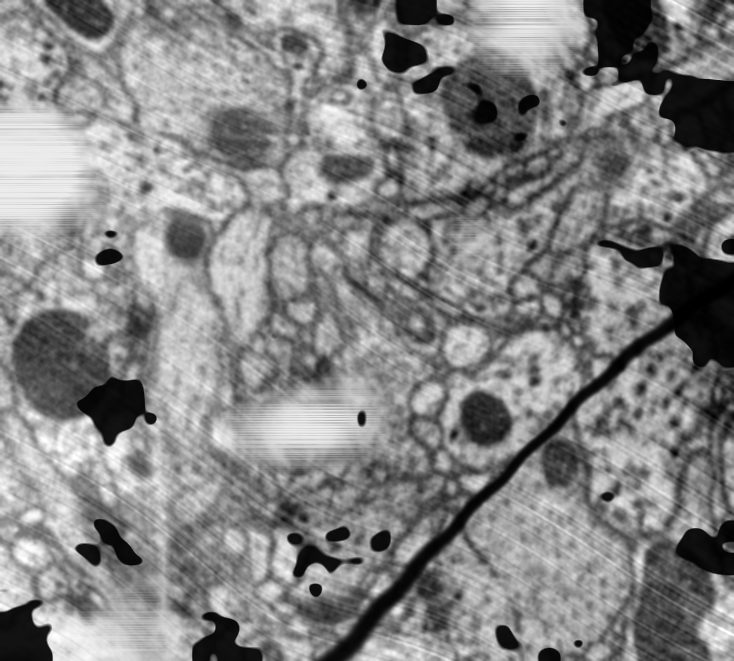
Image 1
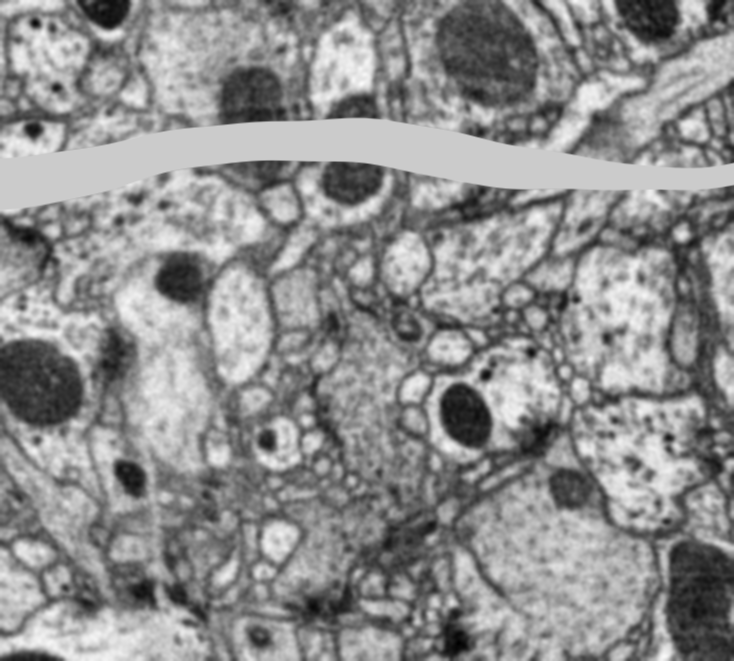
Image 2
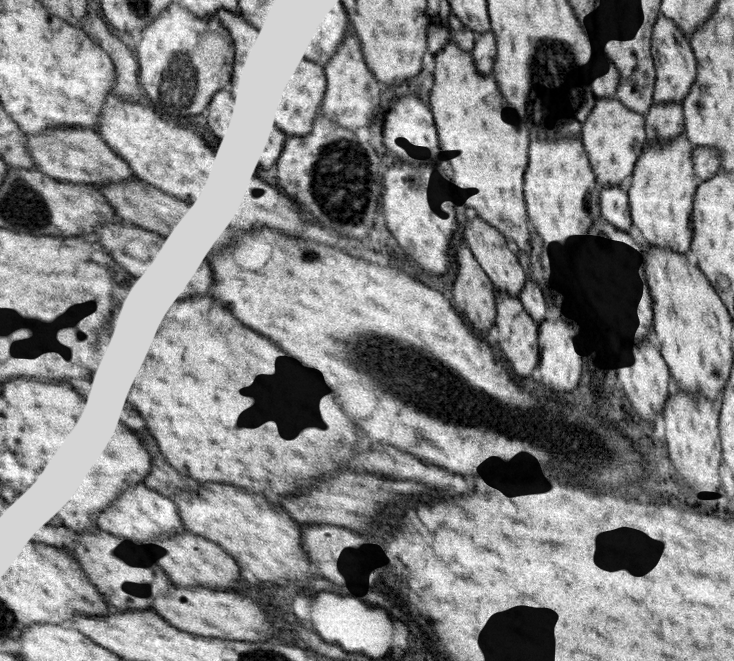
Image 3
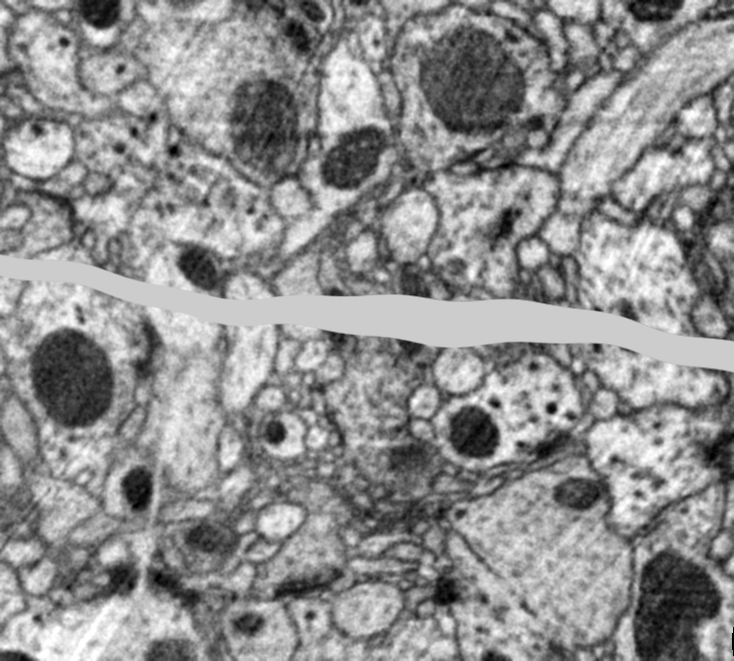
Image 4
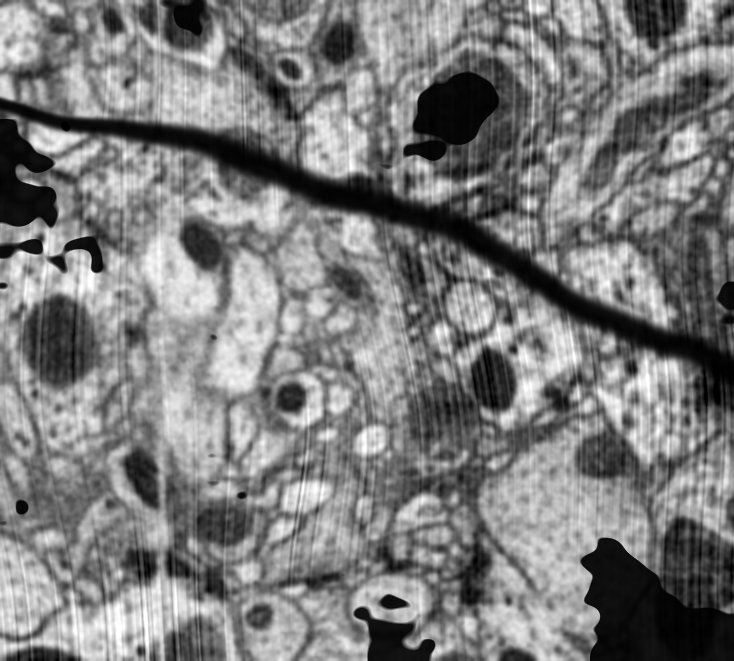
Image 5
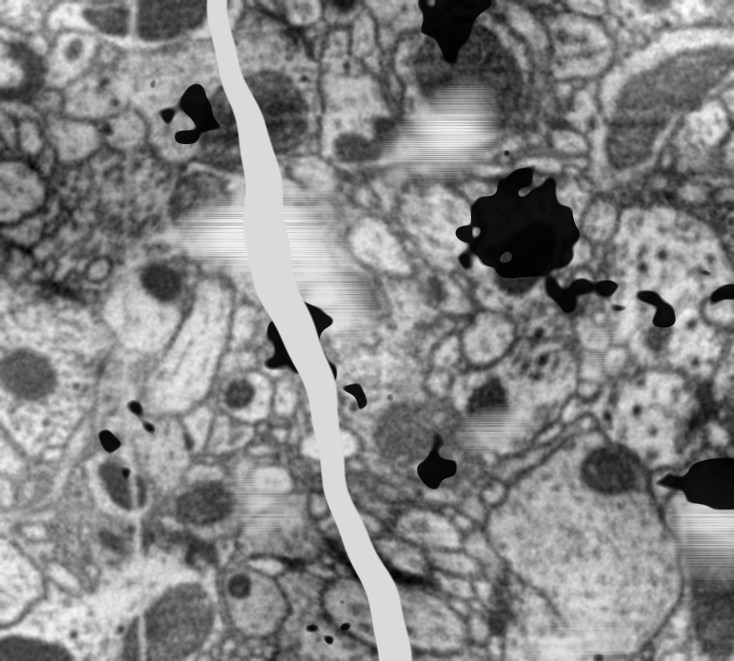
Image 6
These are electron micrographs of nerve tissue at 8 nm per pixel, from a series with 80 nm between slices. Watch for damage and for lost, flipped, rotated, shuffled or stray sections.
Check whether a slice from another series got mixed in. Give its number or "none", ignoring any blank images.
3

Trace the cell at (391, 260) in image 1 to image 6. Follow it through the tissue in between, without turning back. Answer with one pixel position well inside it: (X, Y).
(440, 221)

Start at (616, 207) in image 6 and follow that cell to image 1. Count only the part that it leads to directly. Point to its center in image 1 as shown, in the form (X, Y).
(567, 267)

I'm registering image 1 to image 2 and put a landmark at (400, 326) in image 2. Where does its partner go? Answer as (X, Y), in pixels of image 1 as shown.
(410, 319)

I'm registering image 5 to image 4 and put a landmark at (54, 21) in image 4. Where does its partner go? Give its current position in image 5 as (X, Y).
(73, 22)

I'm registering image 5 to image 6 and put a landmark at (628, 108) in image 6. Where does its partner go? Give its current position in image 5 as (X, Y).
(613, 133)

